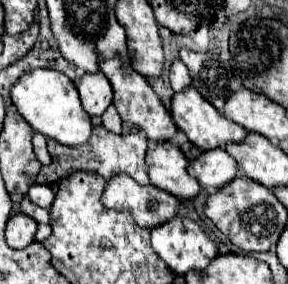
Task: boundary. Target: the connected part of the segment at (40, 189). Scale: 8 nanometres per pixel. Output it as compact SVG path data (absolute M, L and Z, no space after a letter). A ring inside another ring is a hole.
M35 184L35 186L31 186L29 192L27 192L27 196L29 196L29 200L31 200L33 204L43 206L43 208L51 208L53 198L55 198L53 190L51 190L49 186L43 186L43 184Z

